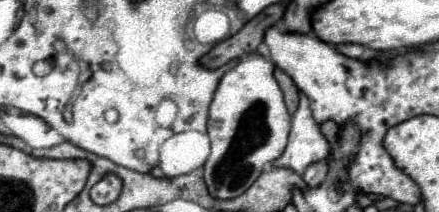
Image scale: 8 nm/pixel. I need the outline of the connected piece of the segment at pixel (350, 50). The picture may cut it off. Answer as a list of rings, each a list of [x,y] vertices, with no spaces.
[[[347,43],[347,45],[339,45],[337,51],[343,51],[345,57],[351,57],[351,59],[361,59],[363,53],[365,53],[365,47],[363,45],[353,45],[353,43]]]

